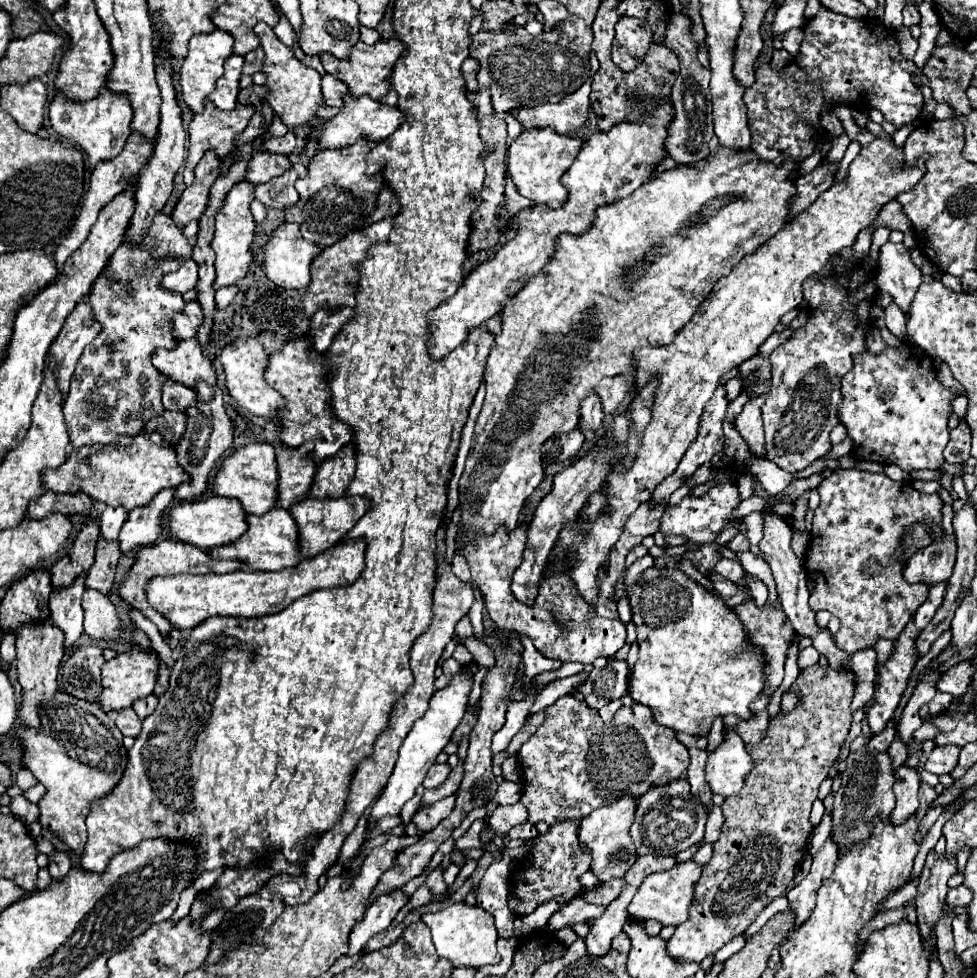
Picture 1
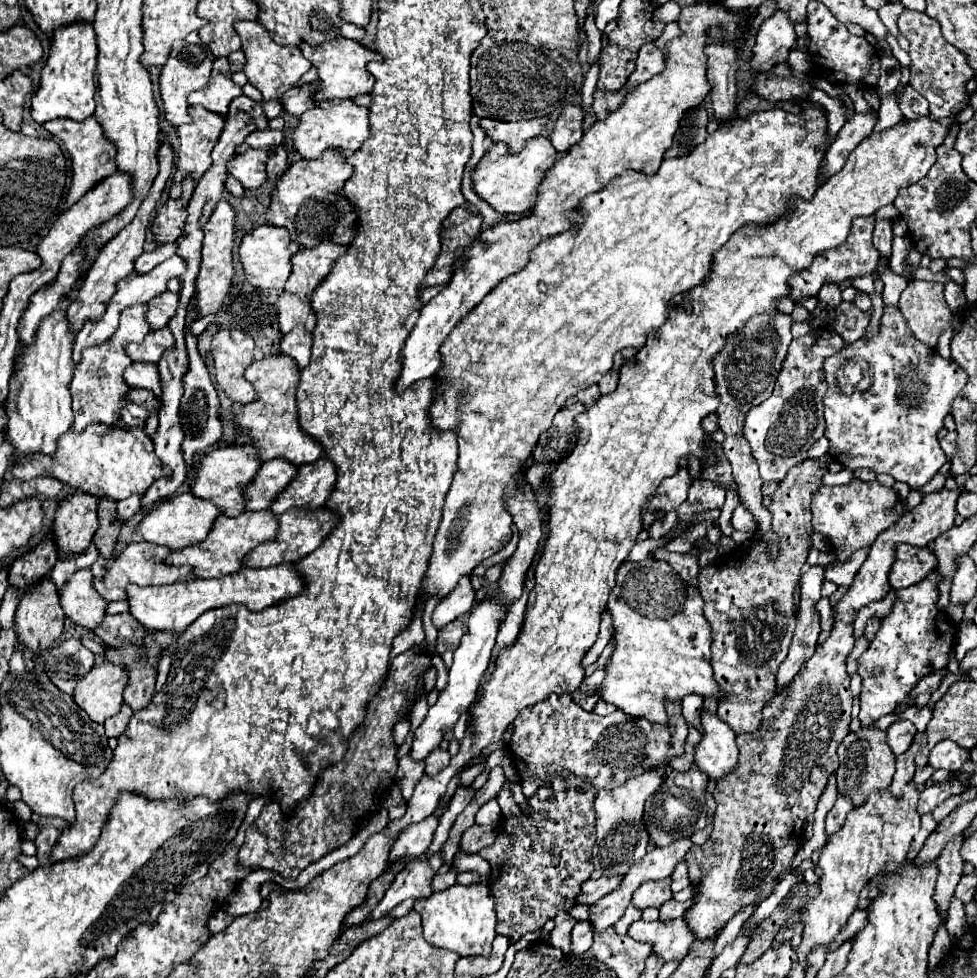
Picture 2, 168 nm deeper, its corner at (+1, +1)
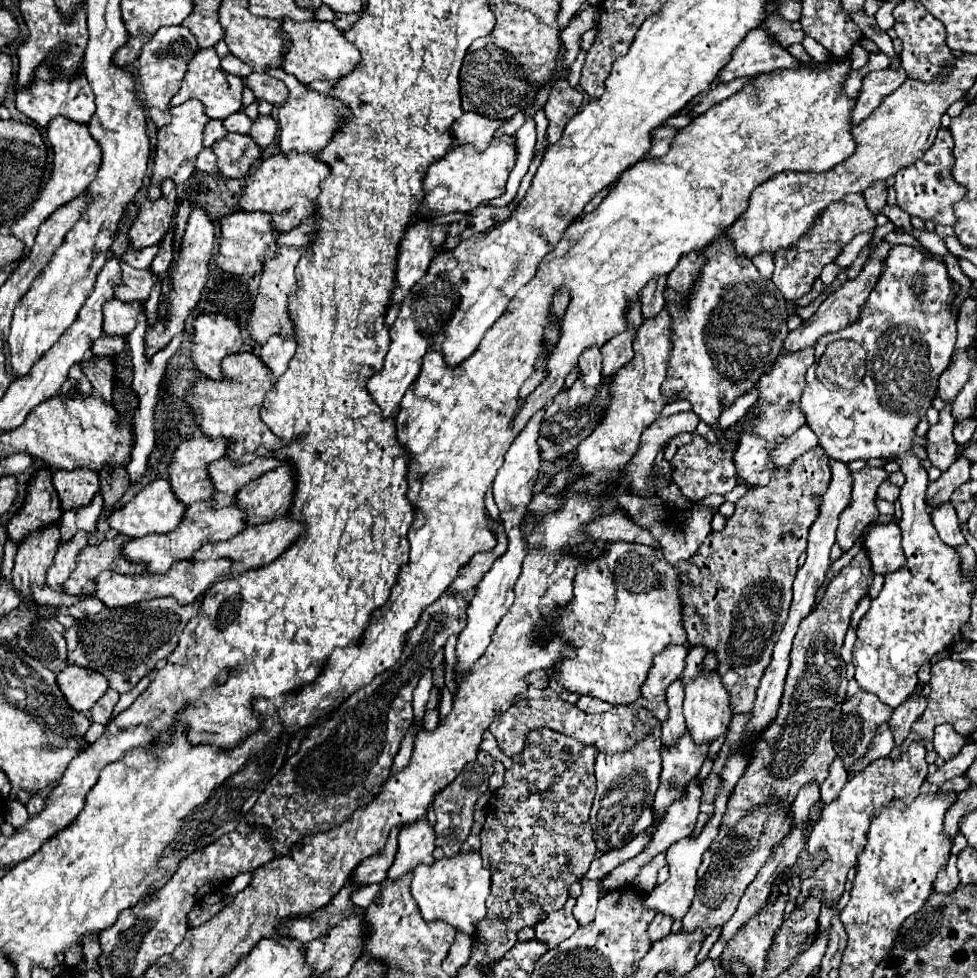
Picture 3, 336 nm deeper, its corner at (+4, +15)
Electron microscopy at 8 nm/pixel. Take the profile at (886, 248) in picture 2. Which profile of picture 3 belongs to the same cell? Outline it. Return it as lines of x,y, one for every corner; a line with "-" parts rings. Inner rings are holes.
880,183
880,185
872,185
872,189
866,189
864,191
864,199
868,203
868,209
874,213
874,215
880,215
886,207
886,183

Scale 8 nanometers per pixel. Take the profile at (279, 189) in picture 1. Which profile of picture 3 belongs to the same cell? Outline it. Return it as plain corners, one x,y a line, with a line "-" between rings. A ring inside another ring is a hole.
258,117
256,119
256,125
252,125
252,139
262,147
262,149
266,149
266,147
270,147
270,145
274,145
274,141
276,141
276,135
278,135
278,125
276,125
276,121
272,119
272,117

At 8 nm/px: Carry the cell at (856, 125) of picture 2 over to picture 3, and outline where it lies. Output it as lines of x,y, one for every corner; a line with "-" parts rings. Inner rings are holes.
882,69
870,71
862,79
862,89
858,93
856,105
852,109
852,127
862,123
890,93
894,93
906,81
904,69

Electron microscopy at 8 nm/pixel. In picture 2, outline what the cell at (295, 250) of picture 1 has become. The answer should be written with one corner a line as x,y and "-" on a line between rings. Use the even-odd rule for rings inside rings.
261,225
253,231
249,231
239,245
239,261
243,265
245,277
253,287
259,289
277,289
283,291
283,285
287,277
291,275
291,255
299,251
299,245
291,241
287,229
273,227
273,225

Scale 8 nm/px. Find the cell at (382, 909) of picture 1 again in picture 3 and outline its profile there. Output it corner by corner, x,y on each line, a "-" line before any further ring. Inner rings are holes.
426,817
418,819
412,825
404,825
398,835
398,853
392,867
388,869
388,881
396,881
406,873
412,873
418,865
432,865
434,857
434,829
428,825

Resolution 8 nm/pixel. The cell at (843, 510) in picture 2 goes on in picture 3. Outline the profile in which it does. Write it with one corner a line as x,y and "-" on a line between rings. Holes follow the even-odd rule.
864,467
852,473
852,499
850,505
840,513
840,525
836,533
836,541
842,549
850,549
862,531
878,519
876,509
876,491
880,483
886,479
886,471
882,467

